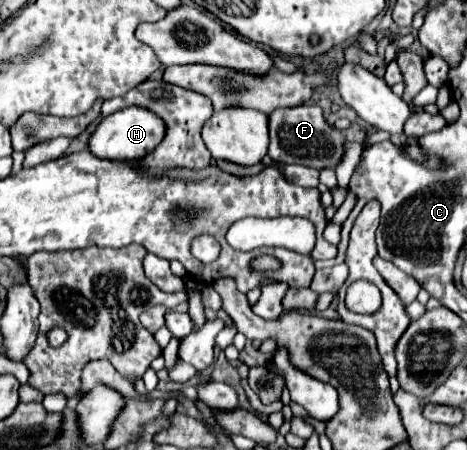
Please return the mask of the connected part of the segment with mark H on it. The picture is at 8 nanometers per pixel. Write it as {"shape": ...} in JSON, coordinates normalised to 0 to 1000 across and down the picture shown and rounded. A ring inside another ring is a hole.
{"shape":[[[276,236],[216,267],[216,276],[208,280],[208,289],[199,293],[191,311],[191,329],[212,351],[285,356],[285,351],[306,351],[319,338],[328,338],[349,311],[349,302],[353,302],[353,276],[340,258],[332,258],[332,249],[315,240],[298,240],[298,236]]]}

